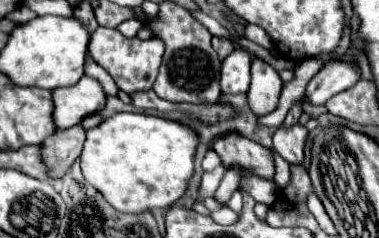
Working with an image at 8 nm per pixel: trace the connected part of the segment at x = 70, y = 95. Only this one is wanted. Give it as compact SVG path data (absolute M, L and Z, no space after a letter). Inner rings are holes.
M83 77L73 87L63 87L53 91L55 101L55 125L59 129L69 129L79 125L85 117L99 113L105 107L105 91L101 83L93 77Z

